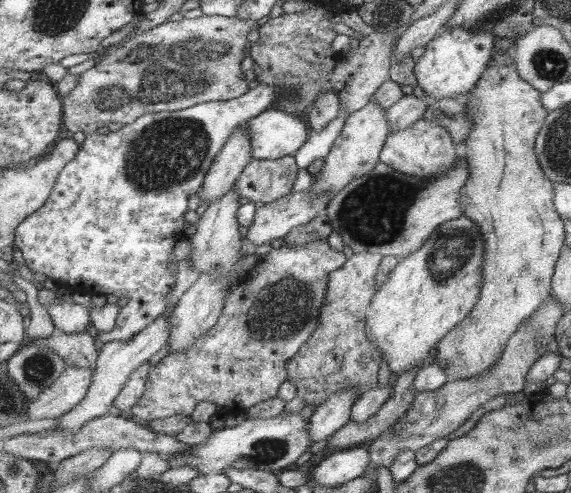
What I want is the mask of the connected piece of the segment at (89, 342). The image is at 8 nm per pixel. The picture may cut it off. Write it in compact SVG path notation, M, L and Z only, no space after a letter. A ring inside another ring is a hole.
M55 328L47 339L32 339L29 344L51 349L65 361L66 366L96 369L99 346L96 346L96 339L87 332L74 335Z

